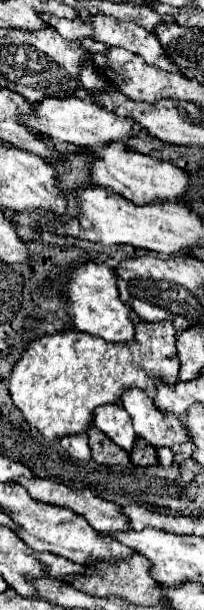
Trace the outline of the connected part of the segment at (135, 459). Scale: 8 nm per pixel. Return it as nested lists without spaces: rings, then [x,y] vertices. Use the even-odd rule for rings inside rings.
[[[136,439],[136,445],[130,453],[130,459],[134,465],[140,465],[140,467],[148,467],[148,465],[158,465],[158,453],[156,453],[156,447],[152,447],[148,441],[144,439]]]

